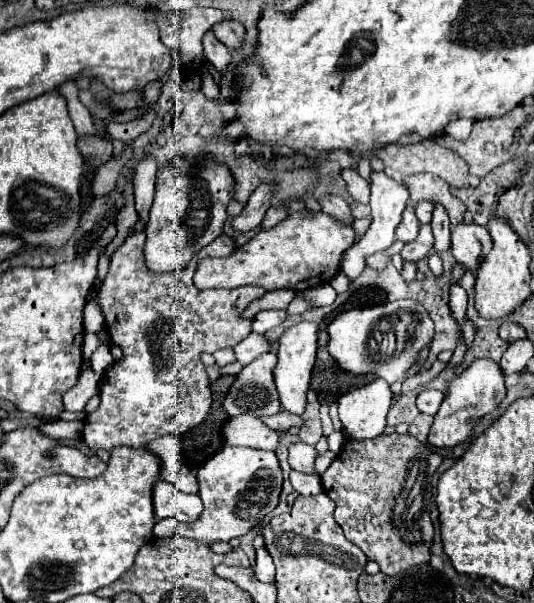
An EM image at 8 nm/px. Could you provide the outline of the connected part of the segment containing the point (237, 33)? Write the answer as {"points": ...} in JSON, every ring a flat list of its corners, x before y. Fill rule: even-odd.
{"points":[[223,20,213,26,213,32,215,32,217,40,223,42,227,48,239,48,243,42,245,28,243,28,243,24,239,24,235,20]]}

